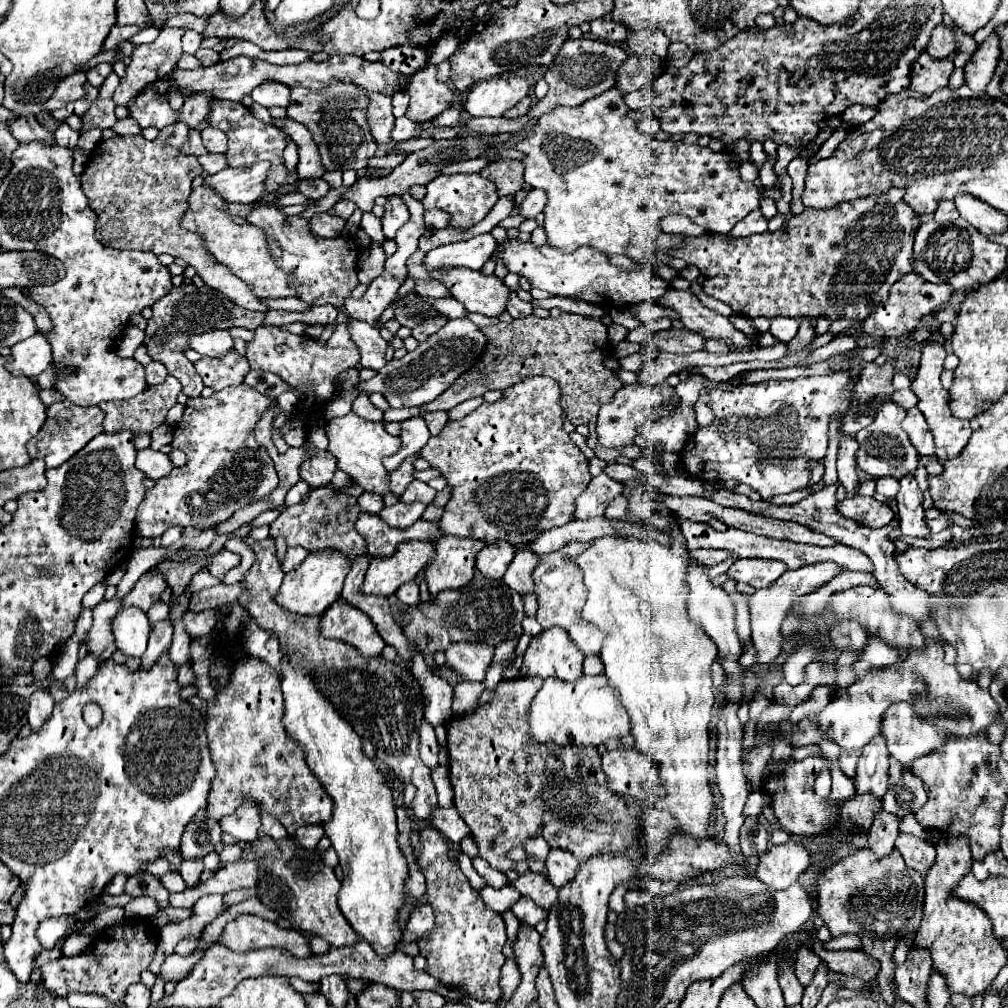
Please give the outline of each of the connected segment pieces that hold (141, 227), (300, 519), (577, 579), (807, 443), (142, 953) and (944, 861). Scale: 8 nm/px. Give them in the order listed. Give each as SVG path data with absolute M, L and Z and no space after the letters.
M173 123L159 131L159 137L147 141L145 137L117 135L109 141L99 141L89 153L85 171L81 173L81 187L89 199L89 207L97 213L95 237L111 249L139 249L153 251L155 255L169 253L173 257L185 259L197 269L199 277L223 293L233 303L251 309L267 311L267 307L251 293L249 285L239 277L231 275L227 267L217 265L203 247L203 239L197 233L179 227L187 203L183 197L191 193L193 177L201 175L203 167L195 157L187 157L179 147L187 141L189 127L185 123Z
M331 485L323 489L315 489L311 497L305 503L297 503L293 507L287 507L277 521L271 523L271 537L283 535L287 539L287 545L297 545L303 547L311 553L323 551L323 549L333 549L341 551L349 563L351 555L367 555L367 547L363 543L363 537L355 531L355 515L359 515L359 505L357 499L351 495L337 495Z
M569 543L569 545L561 547L559 551L543 555L539 559L539 565L533 571L535 595L537 595L537 603L539 603L535 619L539 621L539 625L543 629L549 629L555 625L563 627L583 655L597 655L603 645L605 635L595 625L581 619L581 609L585 605L585 585L581 579L581 571L575 563L575 557L581 551L585 551L585 547L587 547L587 543Z
M839 371L831 375L813 375L813 377L797 377L797 379L781 379L775 383L763 381L757 385L741 385L731 391L715 389L711 391L711 409L715 413L715 421L709 427L699 427L685 449L679 453L685 467L693 475L701 475L705 481L729 481L735 479L739 483L751 485L763 501L781 495L791 493L797 489L807 487L809 483L809 459L821 461L827 453L827 425L829 417L833 413L845 415L853 385L849 383L851 373Z
M127 919L113 927L107 927L95 935L91 945L73 957L59 957L53 963L41 967L43 985L49 991L55 991L59 997L71 993L95 993L109 1001L123 1001L127 987L137 983L141 973L153 961L157 949L157 927L155 933L147 919Z
M947 837L937 845L935 865L925 875L925 907L913 947L929 949L933 969L947 979L951 993L975 997L977 993L985 993L999 971L1007 965L1007 951L993 935L987 915L973 903L951 895L951 887L961 881L963 873L971 871L971 863L967 837Z

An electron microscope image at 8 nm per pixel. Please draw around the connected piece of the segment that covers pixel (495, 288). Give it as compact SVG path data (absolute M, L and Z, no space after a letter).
M439 269L431 273L433 279L443 283L449 293L465 305L469 313L481 313L487 317L497 317L505 311L511 297L511 289L503 285L495 275L481 275L471 269Z

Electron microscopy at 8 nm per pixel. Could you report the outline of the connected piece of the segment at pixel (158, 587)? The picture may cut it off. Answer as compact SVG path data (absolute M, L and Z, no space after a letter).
M147 573L139 579L139 583L123 599L123 607L139 607L139 609L147 611L155 601L159 601L161 593L167 587L169 585L161 573Z

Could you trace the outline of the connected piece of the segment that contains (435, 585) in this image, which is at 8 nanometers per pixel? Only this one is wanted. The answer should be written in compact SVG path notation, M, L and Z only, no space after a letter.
M443 535L435 543L435 559L425 567L431 597L443 589L459 589L473 579L475 555L485 547L479 539Z

